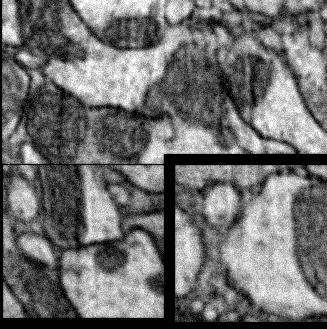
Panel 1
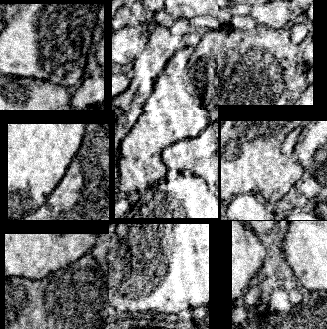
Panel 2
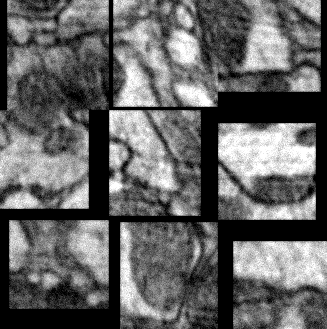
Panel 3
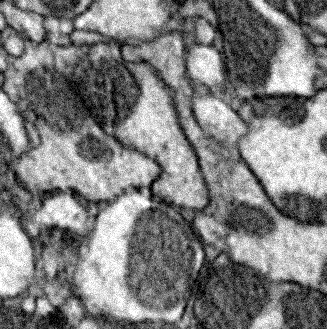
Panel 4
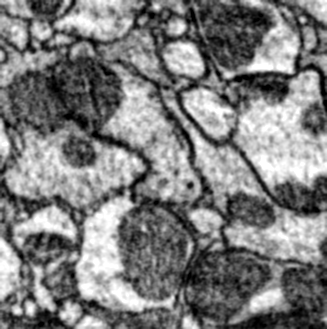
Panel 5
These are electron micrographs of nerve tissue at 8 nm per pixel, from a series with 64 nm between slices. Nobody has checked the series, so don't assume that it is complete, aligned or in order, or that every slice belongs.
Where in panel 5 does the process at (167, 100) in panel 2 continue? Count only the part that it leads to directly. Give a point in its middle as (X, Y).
(112, 99)

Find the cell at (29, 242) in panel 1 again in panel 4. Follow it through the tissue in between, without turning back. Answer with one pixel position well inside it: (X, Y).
(212, 114)

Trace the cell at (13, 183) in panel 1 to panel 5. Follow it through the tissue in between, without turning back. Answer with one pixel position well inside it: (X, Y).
(183, 59)

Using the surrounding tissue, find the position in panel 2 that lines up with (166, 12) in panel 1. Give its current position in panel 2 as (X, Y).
(286, 15)

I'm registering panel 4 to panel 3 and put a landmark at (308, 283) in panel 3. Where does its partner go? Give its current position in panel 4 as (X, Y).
(290, 278)

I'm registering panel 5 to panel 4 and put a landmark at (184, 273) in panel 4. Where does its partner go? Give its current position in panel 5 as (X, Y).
(175, 264)

